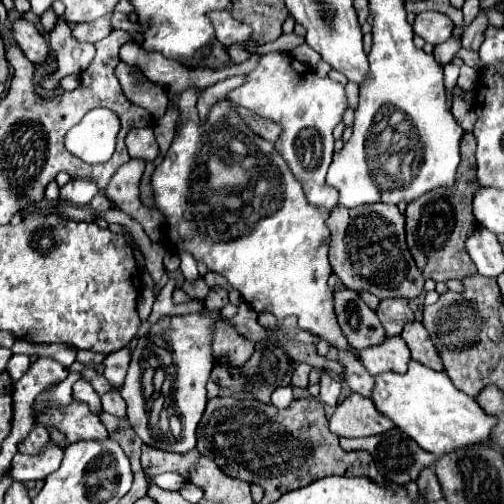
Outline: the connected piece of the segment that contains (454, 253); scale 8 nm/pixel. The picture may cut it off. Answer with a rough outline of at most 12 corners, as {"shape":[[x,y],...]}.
{"shape":[[464,133],[452,187],[408,203],[406,241],[424,277],[466,279],[476,139]]}

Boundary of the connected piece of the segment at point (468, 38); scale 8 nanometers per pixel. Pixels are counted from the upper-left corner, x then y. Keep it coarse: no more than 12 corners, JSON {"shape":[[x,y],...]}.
{"shape":[[486,11],[462,33],[462,47],[478,49],[488,29]]}

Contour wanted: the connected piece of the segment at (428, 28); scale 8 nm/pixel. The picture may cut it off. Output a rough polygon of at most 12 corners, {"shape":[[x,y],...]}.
{"shape":[[438,11],[418,13],[416,35],[432,45],[452,35],[454,23]]}

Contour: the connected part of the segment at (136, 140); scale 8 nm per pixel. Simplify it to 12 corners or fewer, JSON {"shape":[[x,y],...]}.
{"shape":[[152,127],[130,131],[130,157],[154,161],[160,153]]}

